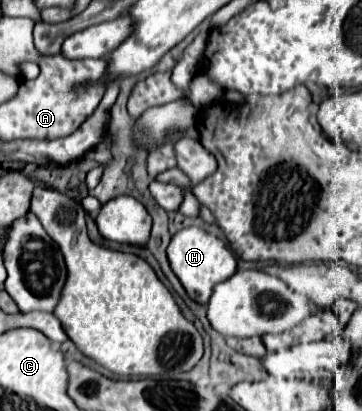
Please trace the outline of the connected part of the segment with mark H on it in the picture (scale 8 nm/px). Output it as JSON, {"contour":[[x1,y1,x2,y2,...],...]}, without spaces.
{"contour":[[186,227,172,237,172,241,168,245,168,259,170,259,170,267,172,267,174,275,180,279,186,293,200,305,208,303,216,283,226,281,228,277,232,277,236,273,234,253,220,239,216,239,214,235,210,235,198,227]]}

